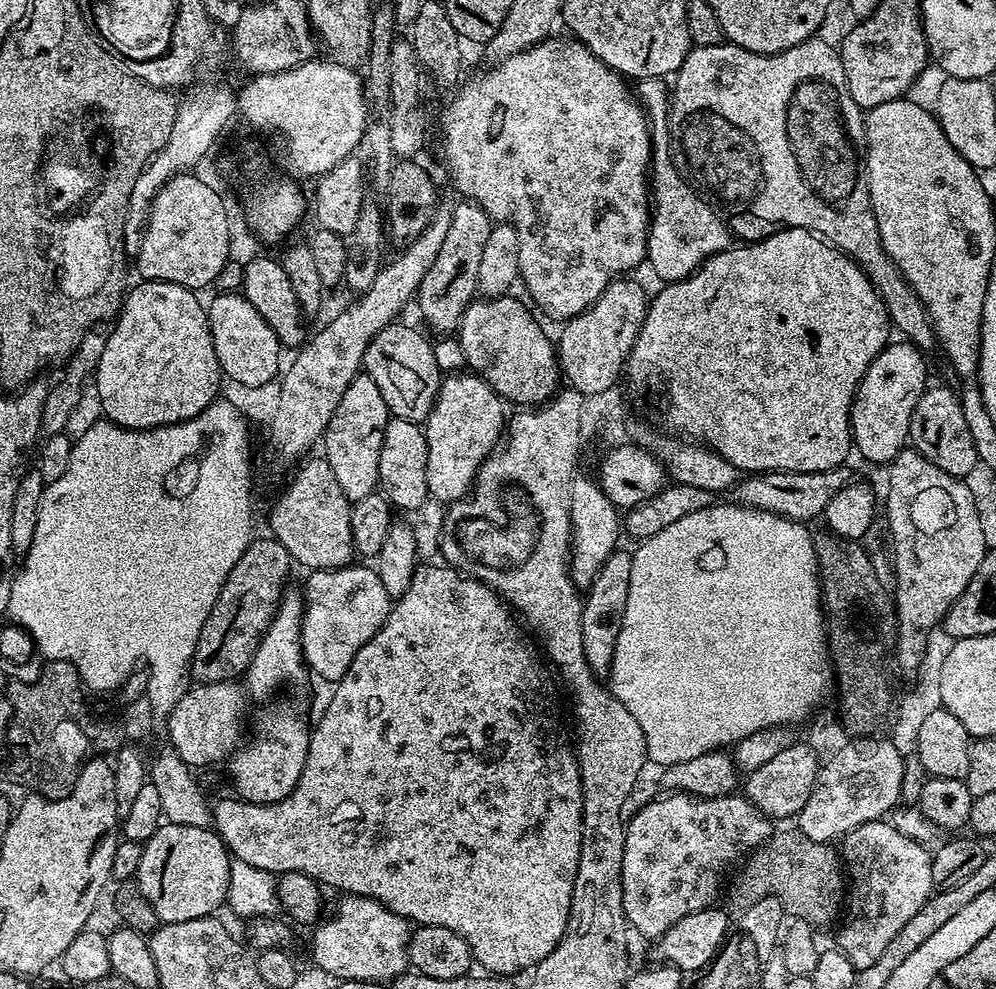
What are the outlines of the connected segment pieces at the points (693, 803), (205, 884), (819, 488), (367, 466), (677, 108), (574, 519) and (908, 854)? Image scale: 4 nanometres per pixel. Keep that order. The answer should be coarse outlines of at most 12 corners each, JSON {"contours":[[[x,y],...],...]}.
{"contours":[[[673,791],[627,821],[629,929],[659,941],[774,831],[743,794]],[[161,823],[134,877],[160,924],[225,907],[211,827]],[[847,465],[820,472],[757,472],[733,501],[809,522],[851,483]],[[354,377],[322,437],[350,501],[377,491],[386,398]],[[837,45],[693,47],[674,163],[733,237],[804,228],[921,352]],[[599,479],[570,486],[572,581],[587,589],[622,537]],[[887,819],[843,837],[834,944],[859,970],[932,896],[932,852]]]}

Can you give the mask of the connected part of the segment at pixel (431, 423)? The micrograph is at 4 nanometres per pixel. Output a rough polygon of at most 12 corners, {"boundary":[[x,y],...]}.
{"boundary":[[448,374],[422,427],[426,486],[451,506],[506,432],[480,376]]}

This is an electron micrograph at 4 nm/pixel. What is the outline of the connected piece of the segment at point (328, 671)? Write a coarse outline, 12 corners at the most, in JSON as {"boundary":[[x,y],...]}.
{"boundary":[[375,567],[302,585],[304,663],[339,682],[393,601]]}

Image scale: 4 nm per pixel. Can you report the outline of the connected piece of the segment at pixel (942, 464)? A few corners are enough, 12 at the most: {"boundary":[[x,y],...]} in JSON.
{"boundary":[[925,387],[911,447],[946,474],[978,468],[959,395]]}

